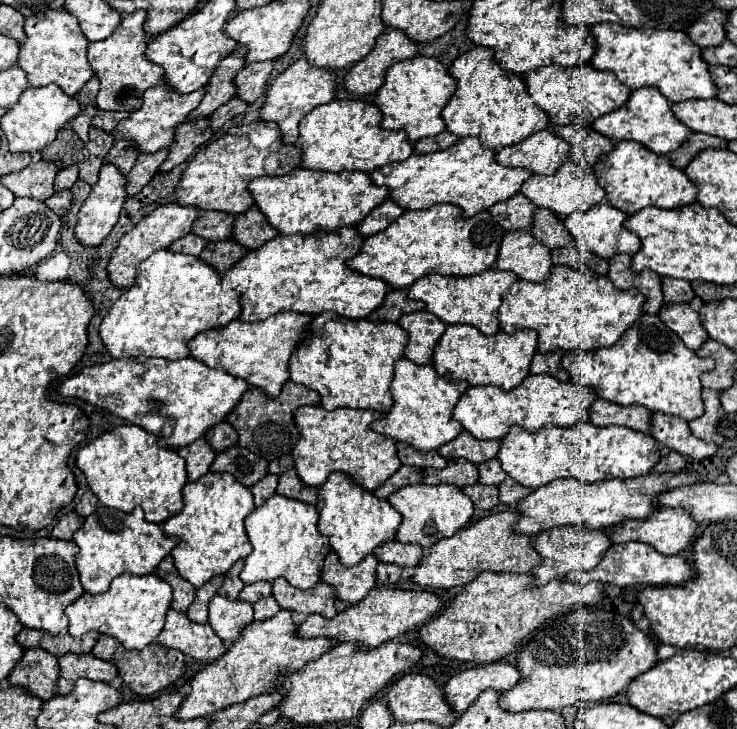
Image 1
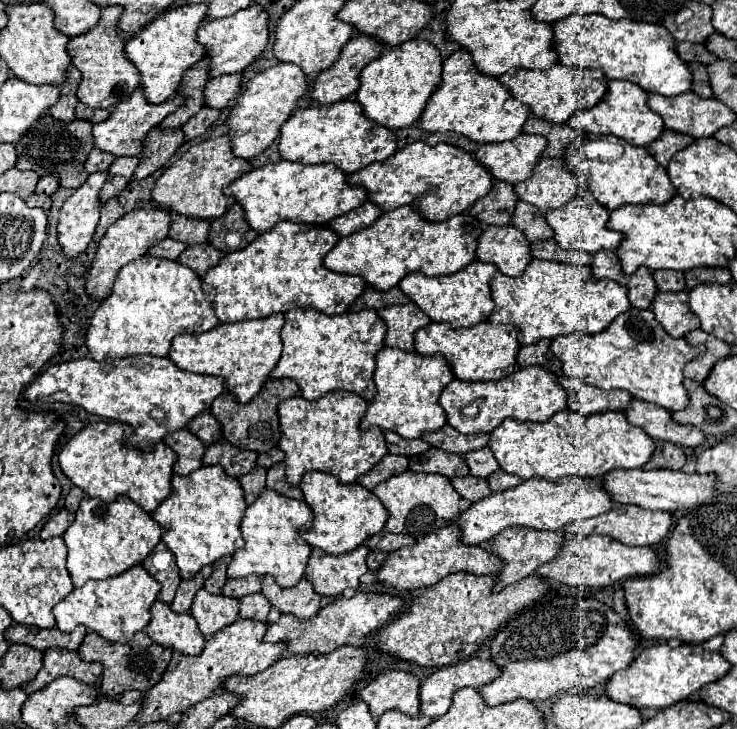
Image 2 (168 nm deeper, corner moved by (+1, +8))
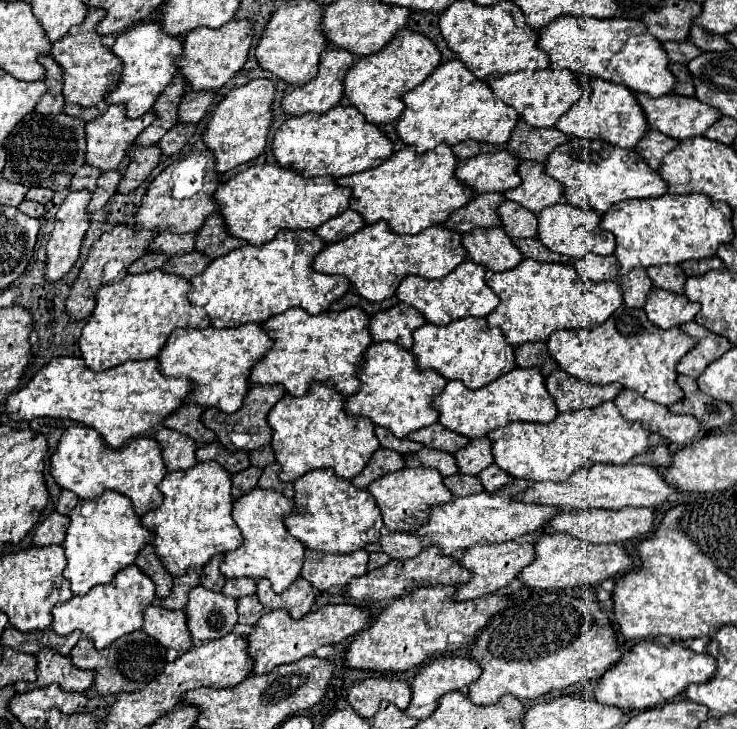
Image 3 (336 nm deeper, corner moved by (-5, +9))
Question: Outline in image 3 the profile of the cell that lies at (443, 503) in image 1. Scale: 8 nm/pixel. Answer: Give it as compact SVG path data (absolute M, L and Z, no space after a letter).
M415 467L415 469L401 469L397 473L387 473L379 479L375 479L367 491L373 495L377 501L377 507L381 511L383 523L389 531L409 531L421 527L427 521L429 509L433 505L441 505L453 499L449 489L443 487L443 477L429 467Z

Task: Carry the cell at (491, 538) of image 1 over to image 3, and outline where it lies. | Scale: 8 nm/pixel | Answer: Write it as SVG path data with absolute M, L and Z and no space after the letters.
M427 547L413 559L389 561L381 569L367 571L363 577L351 579L345 585L343 595L349 599L355 599L359 603L377 603L377 601L389 601L393 597L401 597L401 593L407 593L409 589L423 587L423 585L461 585L461 583L469 581L469 577L471 577L471 573L467 569L463 569L455 559L449 559L449 557L441 555L437 549Z

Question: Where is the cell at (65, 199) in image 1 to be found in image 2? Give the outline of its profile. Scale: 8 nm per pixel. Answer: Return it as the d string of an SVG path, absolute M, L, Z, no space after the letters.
M33 194L25 202L29 206L37 206L37 208L43 208L43 210L49 210L51 208L51 196L47 196L47 194Z

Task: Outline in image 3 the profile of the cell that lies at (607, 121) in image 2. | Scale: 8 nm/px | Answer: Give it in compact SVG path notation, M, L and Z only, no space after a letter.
M591 79L589 81L589 93L583 95L557 123L555 129L559 129L565 135L583 137L583 139L599 139L609 141L611 145L633 149L637 141L647 131L647 121L643 109L637 105L635 93L629 93L623 85L613 85L609 81Z

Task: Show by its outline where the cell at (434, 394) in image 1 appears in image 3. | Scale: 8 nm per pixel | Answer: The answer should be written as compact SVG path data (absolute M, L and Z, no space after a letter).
M371 343L365 349L365 363L357 371L361 387L345 399L345 411L355 417L369 417L375 425L385 427L395 437L407 437L411 431L433 425L437 411L431 407L433 399L443 391L445 379L437 371L417 369L413 353L391 343Z

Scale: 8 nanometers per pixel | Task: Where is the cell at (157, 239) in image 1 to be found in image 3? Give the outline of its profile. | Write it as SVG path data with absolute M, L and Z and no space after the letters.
M115 225L113 229L105 231L91 247L85 265L79 271L79 277L75 279L69 297L65 301L65 313L69 313L69 317L73 317L73 321L81 321L85 317L89 317L89 313L93 311L95 305L95 295L101 287L111 285L127 275L127 267L141 257L147 251L147 245L151 243L151 239L155 237L153 231L133 231L133 227L127 225Z

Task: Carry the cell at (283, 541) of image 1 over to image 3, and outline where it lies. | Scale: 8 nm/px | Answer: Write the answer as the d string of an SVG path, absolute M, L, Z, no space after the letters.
M255 487L251 493L235 499L233 519L243 535L243 545L235 551L227 551L221 563L221 573L225 577L265 577L271 581L275 593L283 593L301 573L305 547L289 535L283 523L283 515L293 511L293 501L275 491L265 491Z

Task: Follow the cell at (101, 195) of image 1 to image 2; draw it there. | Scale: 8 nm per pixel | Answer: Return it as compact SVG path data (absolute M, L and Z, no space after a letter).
M95 172L89 180L73 192L73 196L63 204L59 212L59 244L67 256L83 252L93 240L95 228L101 218L101 198L99 190L107 182L107 172Z

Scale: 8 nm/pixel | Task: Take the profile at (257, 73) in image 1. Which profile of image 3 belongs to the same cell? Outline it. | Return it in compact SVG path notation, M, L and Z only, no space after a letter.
M185 93L177 109L179 123L199 123L205 117L213 99L215 99L215 93Z

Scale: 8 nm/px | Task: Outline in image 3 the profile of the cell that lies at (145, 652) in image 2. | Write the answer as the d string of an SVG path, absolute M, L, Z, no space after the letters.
M133 631L129 635L119 637L101 651L93 649L93 641L81 639L71 651L71 663L79 669L89 669L97 673L95 689L99 695L117 695L123 691L143 689L149 681L153 681L153 677L157 677L157 673L161 673L167 661L165 661L165 647L161 643L153 641L153 637L149 637L143 631Z

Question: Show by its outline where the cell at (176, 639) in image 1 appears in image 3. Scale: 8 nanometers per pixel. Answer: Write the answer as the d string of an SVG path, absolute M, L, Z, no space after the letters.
M153 603L143 611L141 629L163 647L175 649L177 653L185 653L191 647L191 637L183 611L169 611Z

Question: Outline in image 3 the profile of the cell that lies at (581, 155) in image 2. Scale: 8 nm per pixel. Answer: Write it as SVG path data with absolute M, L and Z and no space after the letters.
M569 139L549 153L545 173L565 185L563 195L569 205L597 213L605 213L623 199L645 199L667 193L667 185L661 181L659 173L649 169L633 149L621 149L605 141Z

